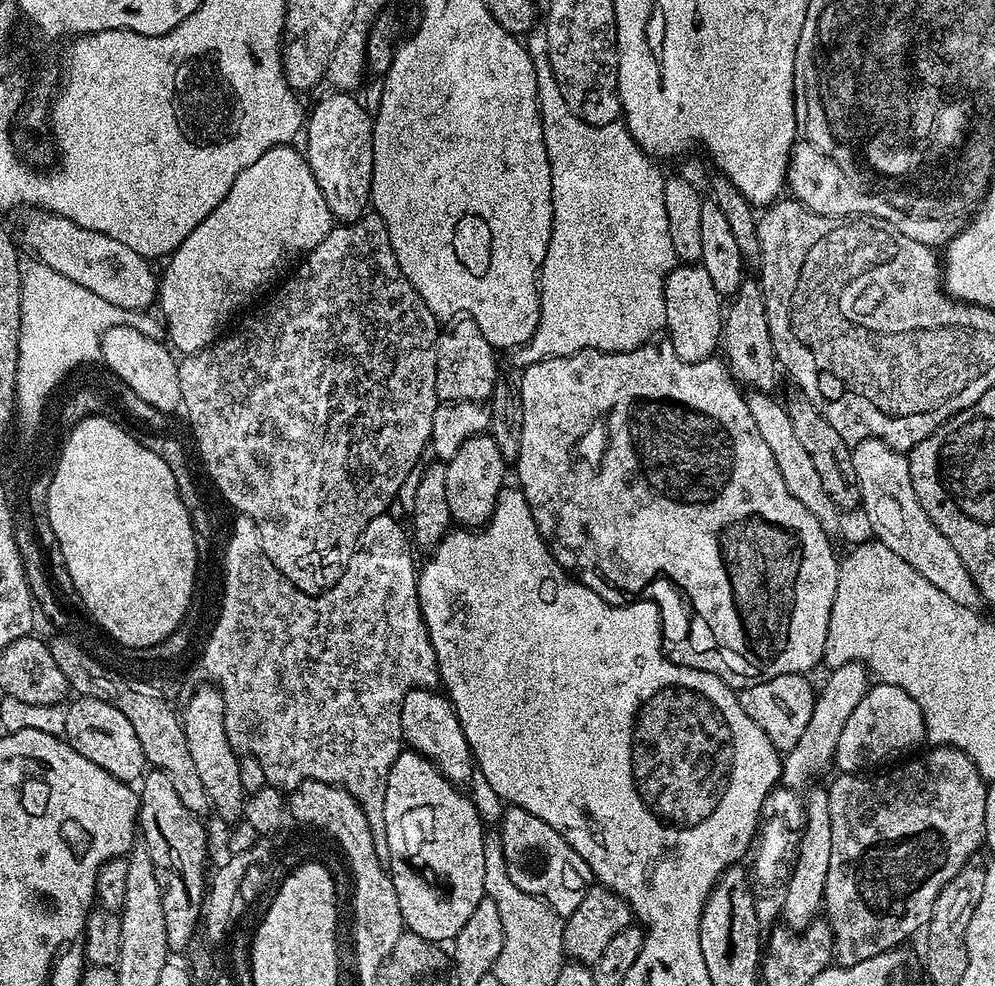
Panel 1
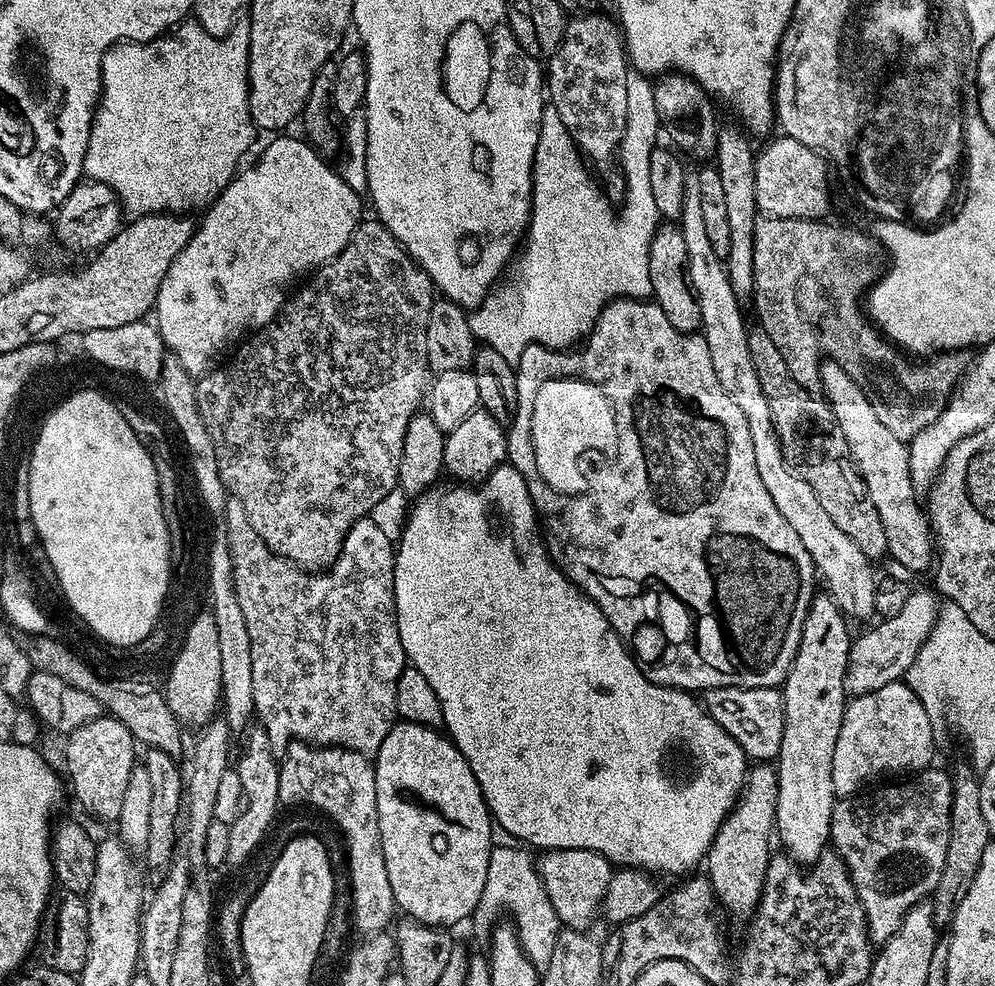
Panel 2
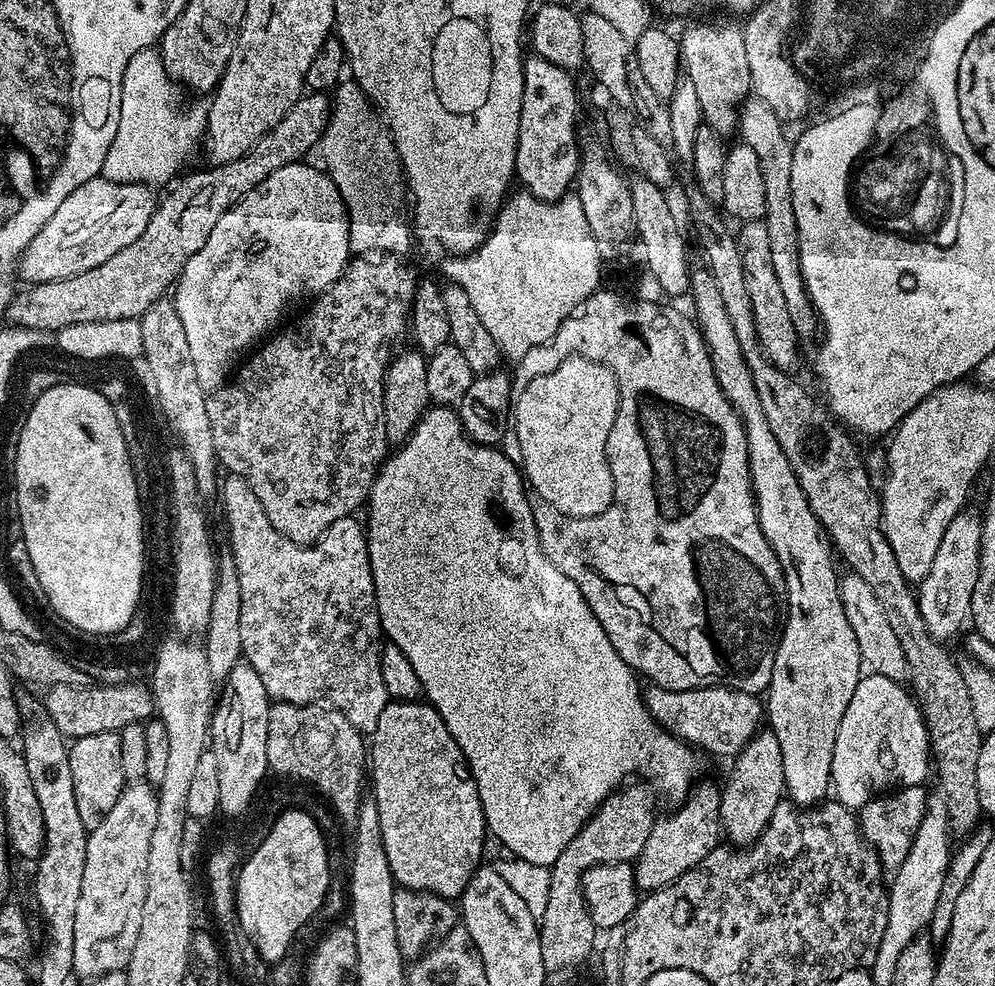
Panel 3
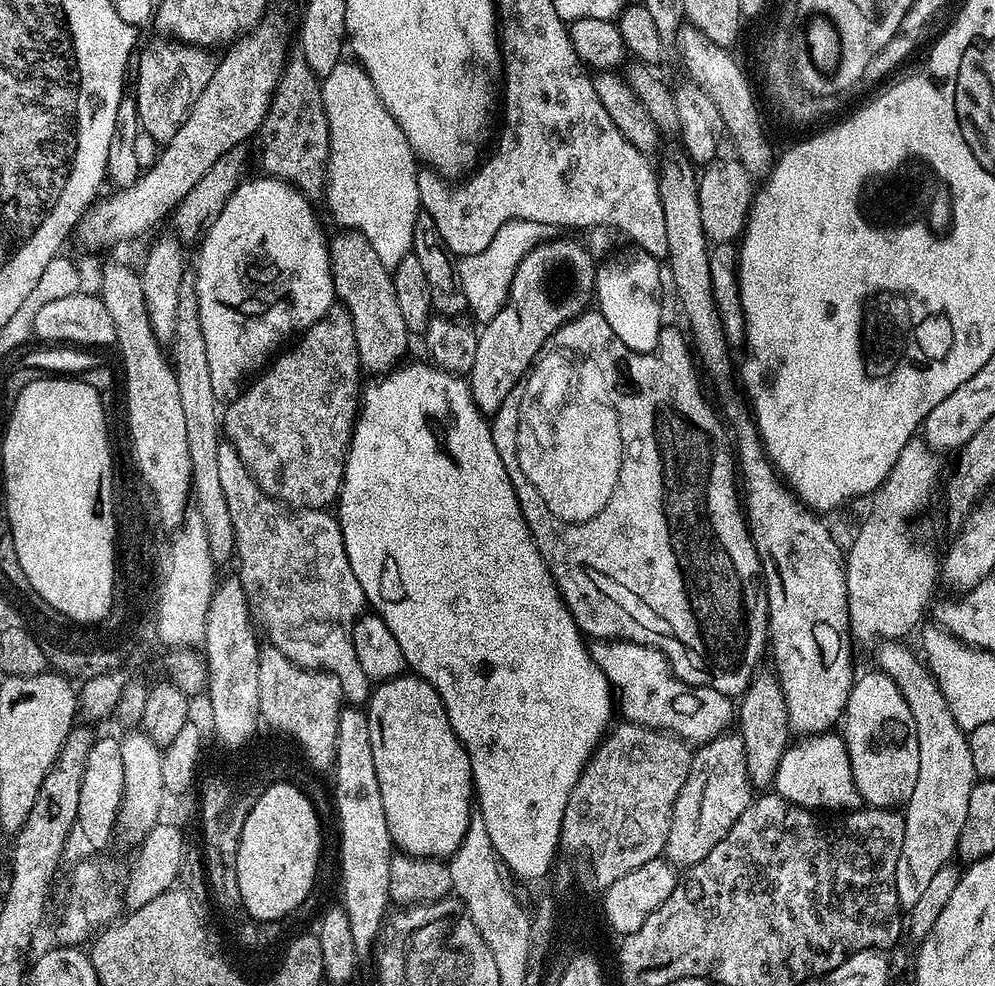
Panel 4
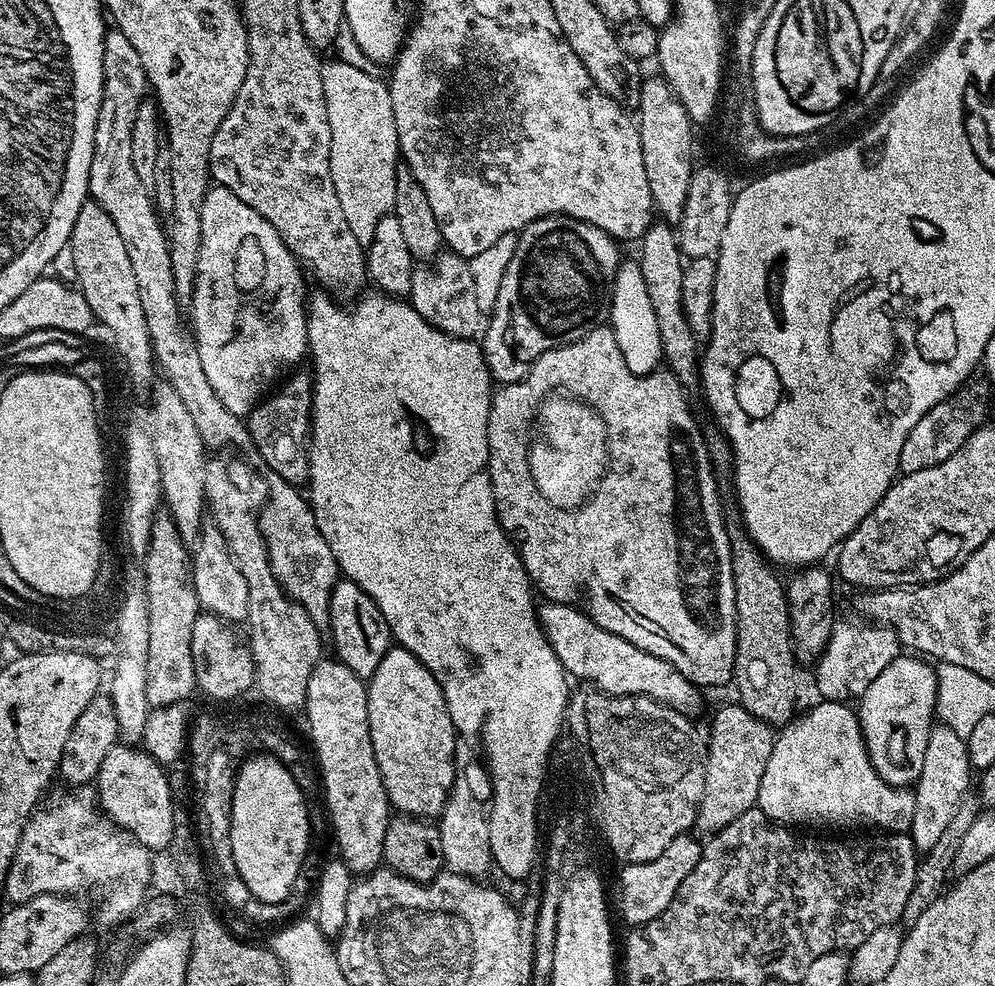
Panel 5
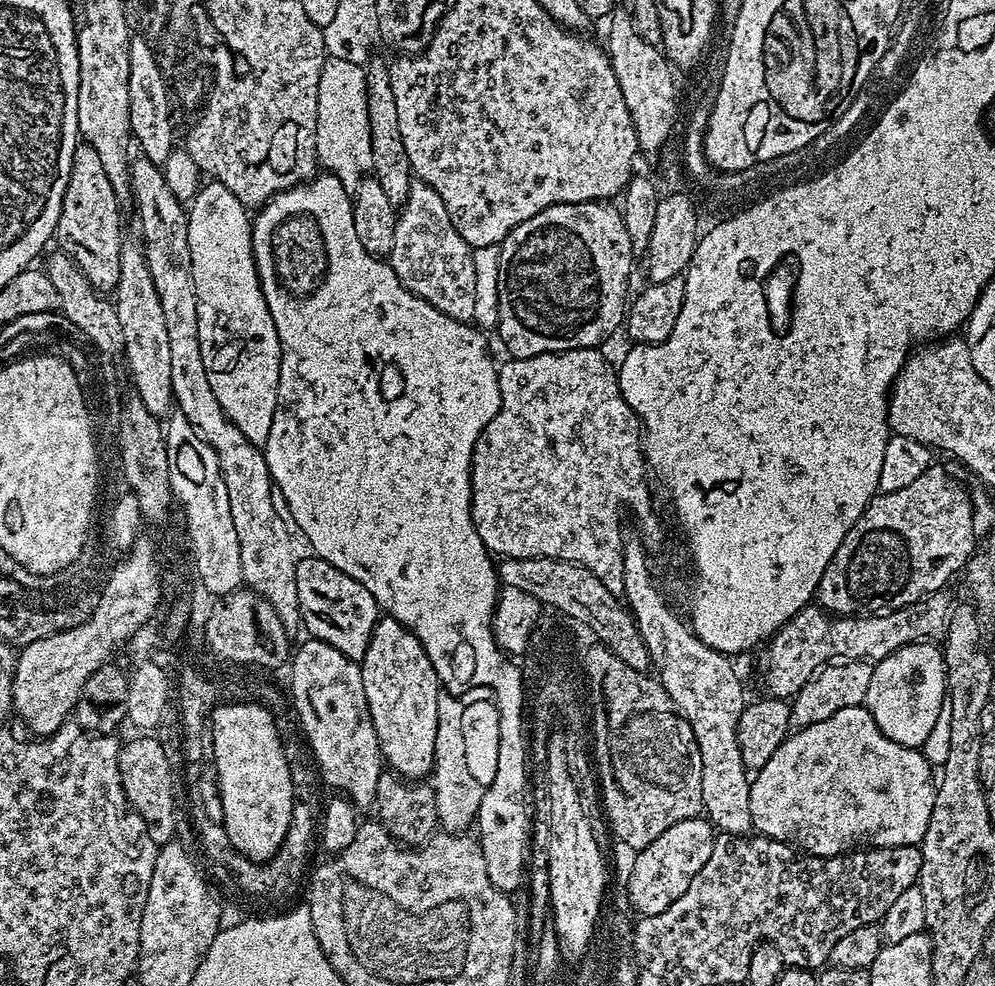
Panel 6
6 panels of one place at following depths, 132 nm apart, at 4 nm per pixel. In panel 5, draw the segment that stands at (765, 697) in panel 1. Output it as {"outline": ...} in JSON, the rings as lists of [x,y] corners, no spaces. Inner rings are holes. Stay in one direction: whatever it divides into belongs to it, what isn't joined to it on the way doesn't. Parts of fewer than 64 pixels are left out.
{"outline":[[[551,602],[541,603],[538,608],[540,626],[569,677],[577,676],[585,685],[600,688],[611,696],[649,696],[678,710],[683,716],[695,717],[702,695],[697,685],[691,684],[670,662],[638,650],[634,642],[610,634],[610,630],[602,630],[587,611],[580,609],[579,612],[578,609],[576,604]]]}

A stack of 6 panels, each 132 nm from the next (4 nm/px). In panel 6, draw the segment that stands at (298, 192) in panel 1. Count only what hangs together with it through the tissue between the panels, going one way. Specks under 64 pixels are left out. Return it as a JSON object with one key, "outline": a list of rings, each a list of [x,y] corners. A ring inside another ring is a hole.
{"outline":[[[215,182],[205,183],[188,208],[188,237],[194,286],[198,294],[198,338],[214,398],[218,398],[224,413],[234,422],[234,426],[238,426],[238,430],[242,430],[251,444],[263,446],[268,443],[276,410],[280,406],[281,354],[278,330],[266,306],[264,285],[256,273],[249,209],[241,200],[234,198],[226,186]]]}

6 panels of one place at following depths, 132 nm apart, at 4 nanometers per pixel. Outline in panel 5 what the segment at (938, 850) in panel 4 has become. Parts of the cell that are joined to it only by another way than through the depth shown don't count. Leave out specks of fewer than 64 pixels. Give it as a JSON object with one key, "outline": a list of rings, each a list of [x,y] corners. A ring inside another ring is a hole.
{"outline":[[[943,726],[933,727],[926,742],[926,758],[922,758],[922,774],[914,785],[914,814],[910,835],[917,853],[925,854],[937,845],[938,838],[957,813],[958,802],[973,784],[974,769],[968,760],[965,737],[954,734],[954,730]]]}

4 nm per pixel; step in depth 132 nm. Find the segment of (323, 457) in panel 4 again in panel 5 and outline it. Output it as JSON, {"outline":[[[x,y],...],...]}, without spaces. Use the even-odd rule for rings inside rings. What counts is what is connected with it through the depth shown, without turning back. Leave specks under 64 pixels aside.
{"outline":[[[307,371],[291,376],[289,375],[271,395],[261,399],[248,413],[246,423],[248,433],[252,435],[252,448],[260,453],[265,465],[271,471],[277,472],[286,482],[300,486],[308,480],[308,442],[312,430],[312,377]]]}

